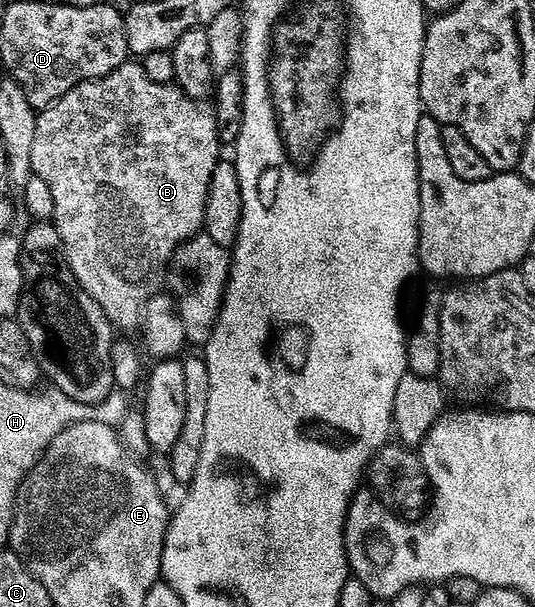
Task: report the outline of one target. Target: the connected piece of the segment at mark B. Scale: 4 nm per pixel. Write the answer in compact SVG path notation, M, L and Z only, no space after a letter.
M128 60L122 62L113 72L88 82L77 84L65 92L51 106L38 111L35 116L35 131L33 132L33 156L31 157L31 172L41 176L49 189L53 191L55 204L55 217L53 225L63 241L63 253L75 279L97 300L97 304L105 312L105 316L116 327L131 330L140 325L143 316L143 306L149 301L152 294L160 289L165 275L170 267L171 258L175 249L182 242L186 242L203 228L205 204L209 192L209 182L213 176L213 168L221 161L221 143L215 127L215 116L206 105L200 104L196 99L184 94L178 86L174 90L163 90L166 84L157 84L145 76L142 65L138 61Z

